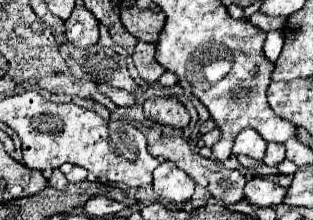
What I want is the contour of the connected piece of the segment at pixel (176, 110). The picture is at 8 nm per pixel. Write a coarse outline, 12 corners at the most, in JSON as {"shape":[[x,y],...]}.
{"shape":[[148,98],[144,114],[156,124],[176,130],[190,122],[178,100]]}

